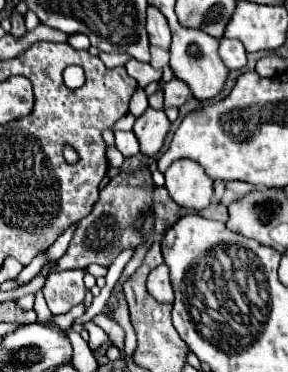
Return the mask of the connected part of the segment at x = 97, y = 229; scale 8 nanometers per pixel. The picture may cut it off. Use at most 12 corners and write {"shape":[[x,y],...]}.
{"shape":[[148,168],[120,172],[80,220],[56,272],[108,268],[152,214],[162,236],[192,210],[154,188]]}

